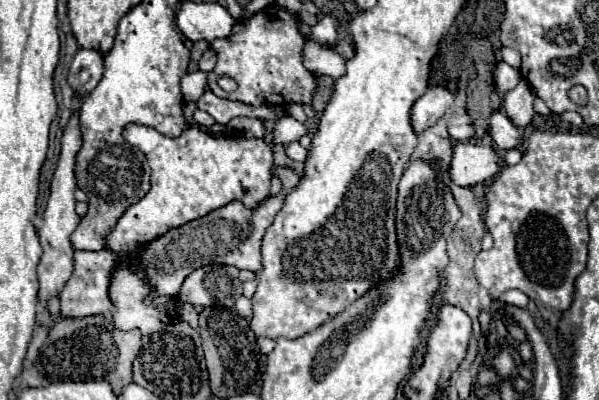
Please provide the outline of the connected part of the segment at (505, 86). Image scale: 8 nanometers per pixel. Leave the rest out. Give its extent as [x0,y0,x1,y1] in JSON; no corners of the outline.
[494,62,520,96]

